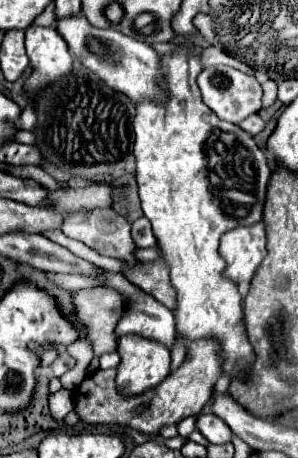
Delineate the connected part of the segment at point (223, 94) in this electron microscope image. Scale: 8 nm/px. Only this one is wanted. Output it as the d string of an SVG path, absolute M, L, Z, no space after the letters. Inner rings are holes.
M209 66L203 68L203 72L197 76L197 84L201 88L203 94L203 102L221 118L233 124L239 124L241 120L245 120L249 114L255 114L261 110L261 86L255 80L255 76L249 76L237 68L231 66Z

